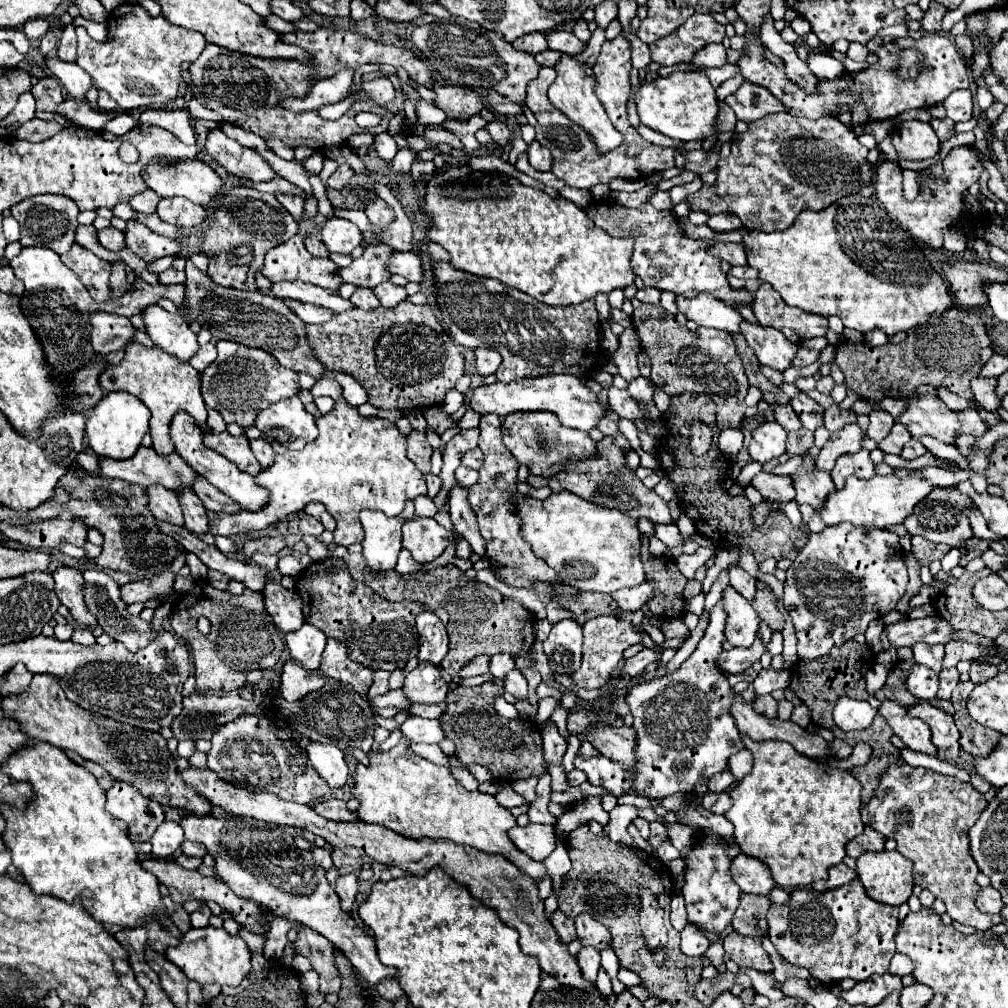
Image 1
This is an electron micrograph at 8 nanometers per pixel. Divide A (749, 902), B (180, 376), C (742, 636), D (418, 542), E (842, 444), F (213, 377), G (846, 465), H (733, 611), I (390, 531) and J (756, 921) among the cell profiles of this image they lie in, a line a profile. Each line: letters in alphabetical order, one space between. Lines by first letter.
A J
B
C H
D
E
F
G
I

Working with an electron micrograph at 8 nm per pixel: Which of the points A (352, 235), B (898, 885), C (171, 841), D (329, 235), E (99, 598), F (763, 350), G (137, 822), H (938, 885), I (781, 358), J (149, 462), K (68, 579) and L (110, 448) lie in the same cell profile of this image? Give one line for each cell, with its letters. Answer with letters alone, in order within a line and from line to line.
A D
B
C
E
F I
G
H
J
K
L

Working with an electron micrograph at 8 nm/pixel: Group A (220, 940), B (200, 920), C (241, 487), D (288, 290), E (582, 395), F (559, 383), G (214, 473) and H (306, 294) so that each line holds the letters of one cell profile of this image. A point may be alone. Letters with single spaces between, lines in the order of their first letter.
A
B
C G
D H
E F

